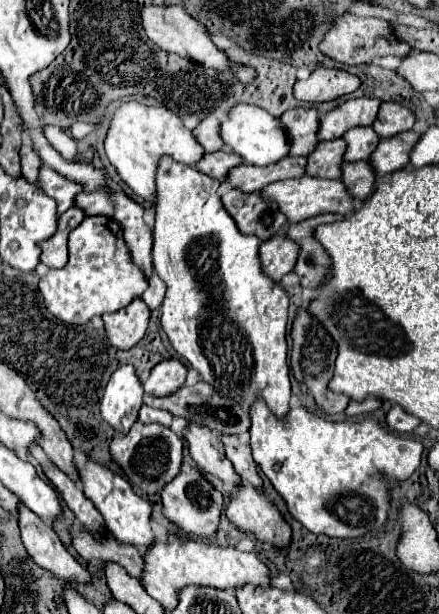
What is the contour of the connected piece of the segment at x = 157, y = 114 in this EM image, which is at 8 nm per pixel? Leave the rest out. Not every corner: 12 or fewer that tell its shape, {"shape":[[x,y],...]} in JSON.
{"shape":[[121,104],[105,152],[121,180],[153,202],[157,158],[195,166],[201,146],[179,116]]}

